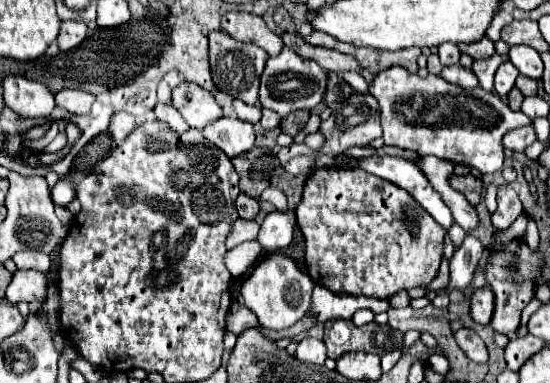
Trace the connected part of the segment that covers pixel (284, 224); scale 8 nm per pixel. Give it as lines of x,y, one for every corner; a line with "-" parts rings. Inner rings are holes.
270,213
262,227
260,227
260,235
258,241
266,251
278,251
278,249
286,249
292,243
292,231
296,225
296,217
294,213

